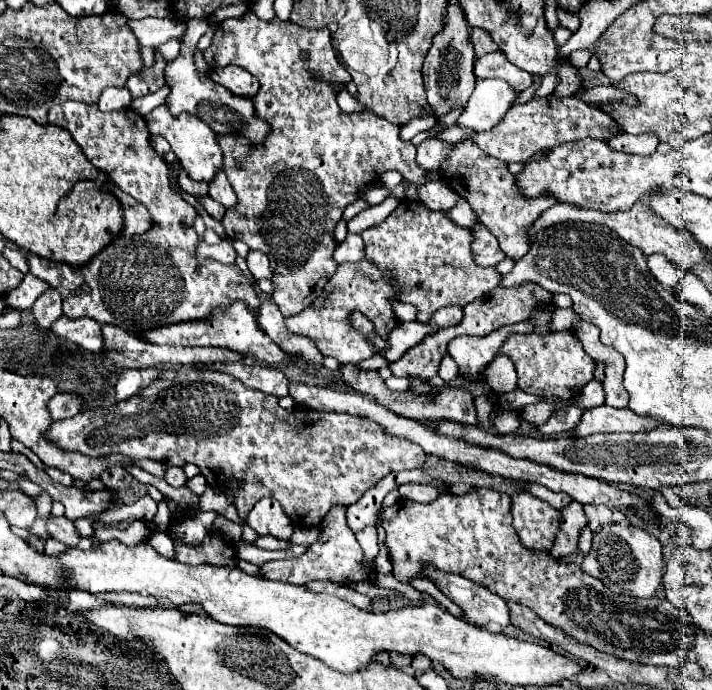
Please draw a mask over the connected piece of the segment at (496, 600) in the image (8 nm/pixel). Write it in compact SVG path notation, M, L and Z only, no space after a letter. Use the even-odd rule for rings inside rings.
M428 569L426 573L450 601L464 609L464 619L480 627L510 625L510 609L502 597L454 573L440 573L438 569Z

